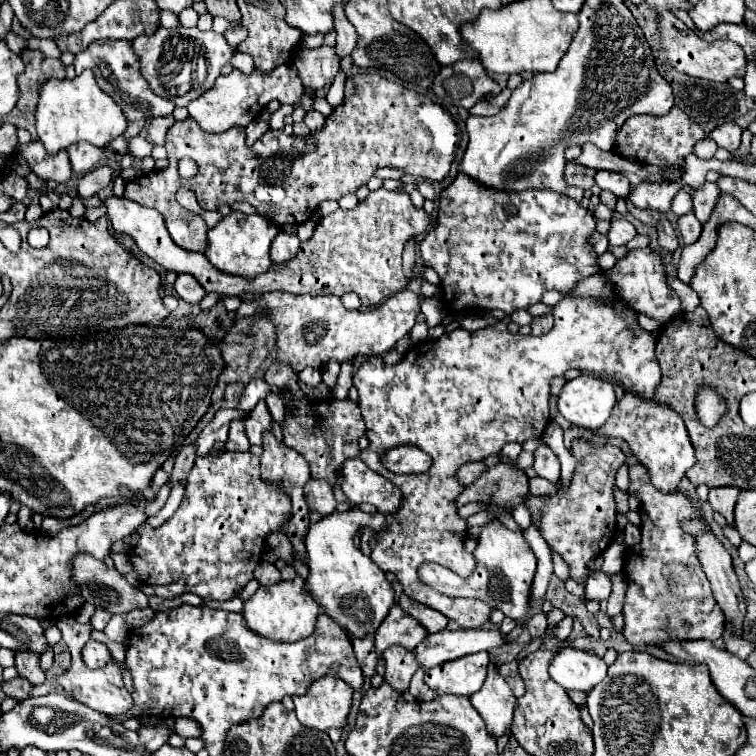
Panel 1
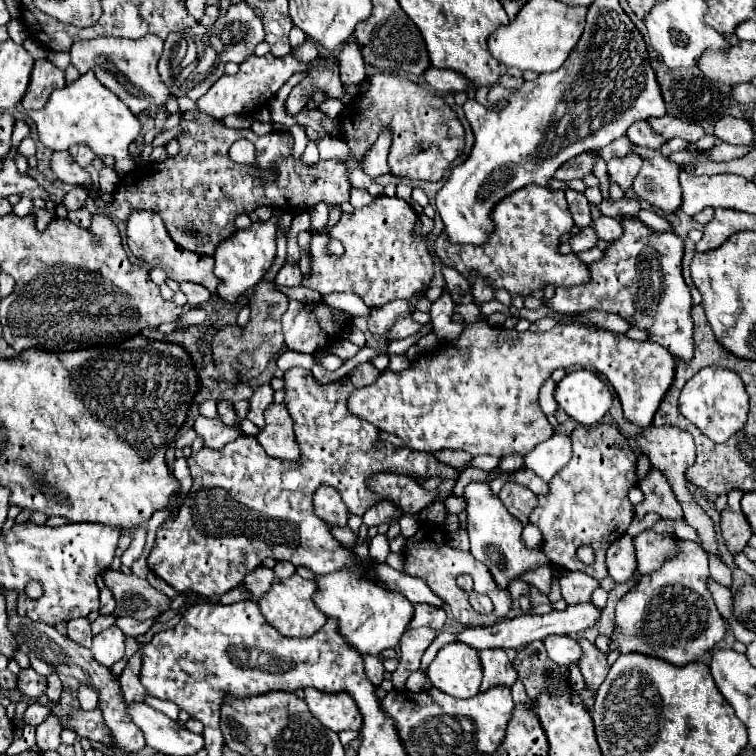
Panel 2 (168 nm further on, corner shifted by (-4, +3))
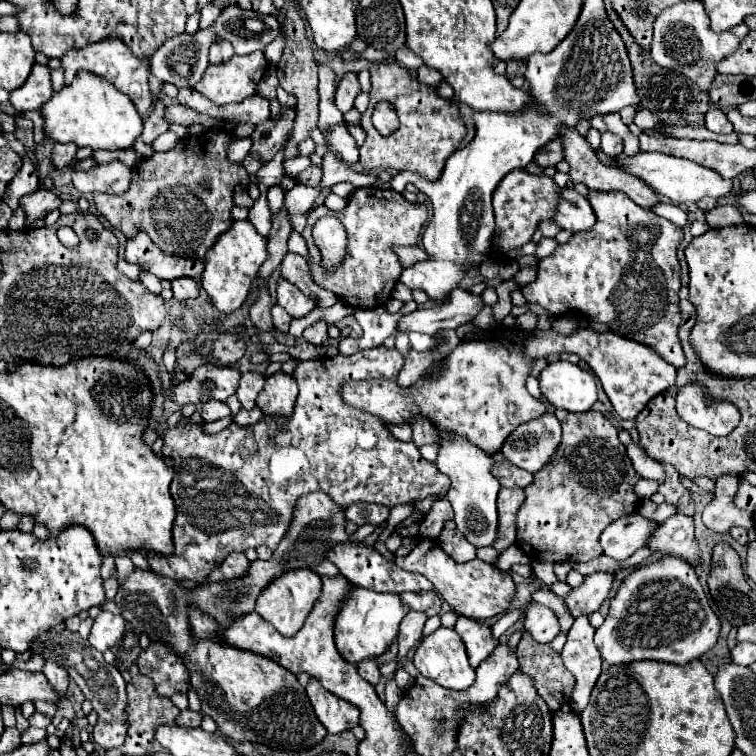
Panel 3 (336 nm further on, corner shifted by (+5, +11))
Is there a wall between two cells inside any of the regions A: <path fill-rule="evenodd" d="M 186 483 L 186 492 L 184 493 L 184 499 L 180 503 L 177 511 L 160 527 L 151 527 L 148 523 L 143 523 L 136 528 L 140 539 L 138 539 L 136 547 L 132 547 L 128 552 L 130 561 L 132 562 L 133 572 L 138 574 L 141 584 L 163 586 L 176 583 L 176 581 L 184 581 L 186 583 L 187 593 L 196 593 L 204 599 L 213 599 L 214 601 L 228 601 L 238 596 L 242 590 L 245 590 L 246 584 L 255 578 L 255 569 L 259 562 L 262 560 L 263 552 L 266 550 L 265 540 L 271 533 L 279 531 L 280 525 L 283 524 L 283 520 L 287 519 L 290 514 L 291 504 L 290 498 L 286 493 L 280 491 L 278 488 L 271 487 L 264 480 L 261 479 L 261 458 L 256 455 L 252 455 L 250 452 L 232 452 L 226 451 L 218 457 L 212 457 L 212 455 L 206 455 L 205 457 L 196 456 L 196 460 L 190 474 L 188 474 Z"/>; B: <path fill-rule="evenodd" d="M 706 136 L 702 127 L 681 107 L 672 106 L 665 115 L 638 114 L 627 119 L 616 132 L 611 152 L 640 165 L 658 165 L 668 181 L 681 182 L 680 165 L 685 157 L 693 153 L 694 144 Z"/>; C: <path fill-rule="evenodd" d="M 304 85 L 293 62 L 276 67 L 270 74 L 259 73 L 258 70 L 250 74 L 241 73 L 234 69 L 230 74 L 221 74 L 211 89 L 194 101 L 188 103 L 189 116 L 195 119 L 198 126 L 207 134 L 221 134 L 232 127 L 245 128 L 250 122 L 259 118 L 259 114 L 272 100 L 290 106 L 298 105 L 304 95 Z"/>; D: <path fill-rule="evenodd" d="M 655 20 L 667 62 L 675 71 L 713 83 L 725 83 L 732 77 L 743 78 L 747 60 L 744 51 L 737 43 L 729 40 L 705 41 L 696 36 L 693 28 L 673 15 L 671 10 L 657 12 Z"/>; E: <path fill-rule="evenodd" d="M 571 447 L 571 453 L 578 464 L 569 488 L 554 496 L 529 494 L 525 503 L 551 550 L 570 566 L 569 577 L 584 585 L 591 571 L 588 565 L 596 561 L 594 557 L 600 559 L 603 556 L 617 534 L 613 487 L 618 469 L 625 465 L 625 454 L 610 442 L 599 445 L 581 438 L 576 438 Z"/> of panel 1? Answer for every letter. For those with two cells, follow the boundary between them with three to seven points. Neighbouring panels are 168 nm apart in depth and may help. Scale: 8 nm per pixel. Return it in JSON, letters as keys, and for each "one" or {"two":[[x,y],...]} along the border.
{"A":"one","B":"one","C":"one","D":"one","E":"one"}

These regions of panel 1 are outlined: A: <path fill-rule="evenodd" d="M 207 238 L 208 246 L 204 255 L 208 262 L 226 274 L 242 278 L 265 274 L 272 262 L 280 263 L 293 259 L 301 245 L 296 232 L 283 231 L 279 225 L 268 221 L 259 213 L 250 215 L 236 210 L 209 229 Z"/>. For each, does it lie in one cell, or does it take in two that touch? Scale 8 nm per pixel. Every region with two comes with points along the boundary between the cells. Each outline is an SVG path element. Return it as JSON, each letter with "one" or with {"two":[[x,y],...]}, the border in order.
{"A":{"two":[[282,229],[272,239],[270,244],[269,258],[272,261]]}}

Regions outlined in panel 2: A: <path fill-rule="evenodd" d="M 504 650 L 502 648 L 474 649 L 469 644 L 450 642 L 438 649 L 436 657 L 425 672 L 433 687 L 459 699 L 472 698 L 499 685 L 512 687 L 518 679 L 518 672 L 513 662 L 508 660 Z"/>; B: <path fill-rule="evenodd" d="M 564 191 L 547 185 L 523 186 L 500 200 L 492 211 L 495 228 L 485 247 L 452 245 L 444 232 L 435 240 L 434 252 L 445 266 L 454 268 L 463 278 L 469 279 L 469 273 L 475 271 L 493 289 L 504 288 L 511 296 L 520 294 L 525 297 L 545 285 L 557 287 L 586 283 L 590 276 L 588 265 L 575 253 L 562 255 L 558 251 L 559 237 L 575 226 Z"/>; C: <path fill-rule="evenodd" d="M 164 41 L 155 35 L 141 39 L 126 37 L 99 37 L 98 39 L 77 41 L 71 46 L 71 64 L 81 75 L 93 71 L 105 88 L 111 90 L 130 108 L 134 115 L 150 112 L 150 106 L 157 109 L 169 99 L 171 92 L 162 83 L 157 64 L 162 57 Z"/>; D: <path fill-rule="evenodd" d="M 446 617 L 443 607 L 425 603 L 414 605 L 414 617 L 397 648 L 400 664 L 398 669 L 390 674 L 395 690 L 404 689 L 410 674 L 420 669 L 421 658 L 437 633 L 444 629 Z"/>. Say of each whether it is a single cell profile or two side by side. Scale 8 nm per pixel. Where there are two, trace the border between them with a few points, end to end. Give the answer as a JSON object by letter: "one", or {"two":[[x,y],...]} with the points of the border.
{"A":{"two":[[477,649],[482,676],[479,685],[480,692]]},"B":"one","C":"one","D":{"two":[[409,629],[426,625],[432,627],[437,632]]}}

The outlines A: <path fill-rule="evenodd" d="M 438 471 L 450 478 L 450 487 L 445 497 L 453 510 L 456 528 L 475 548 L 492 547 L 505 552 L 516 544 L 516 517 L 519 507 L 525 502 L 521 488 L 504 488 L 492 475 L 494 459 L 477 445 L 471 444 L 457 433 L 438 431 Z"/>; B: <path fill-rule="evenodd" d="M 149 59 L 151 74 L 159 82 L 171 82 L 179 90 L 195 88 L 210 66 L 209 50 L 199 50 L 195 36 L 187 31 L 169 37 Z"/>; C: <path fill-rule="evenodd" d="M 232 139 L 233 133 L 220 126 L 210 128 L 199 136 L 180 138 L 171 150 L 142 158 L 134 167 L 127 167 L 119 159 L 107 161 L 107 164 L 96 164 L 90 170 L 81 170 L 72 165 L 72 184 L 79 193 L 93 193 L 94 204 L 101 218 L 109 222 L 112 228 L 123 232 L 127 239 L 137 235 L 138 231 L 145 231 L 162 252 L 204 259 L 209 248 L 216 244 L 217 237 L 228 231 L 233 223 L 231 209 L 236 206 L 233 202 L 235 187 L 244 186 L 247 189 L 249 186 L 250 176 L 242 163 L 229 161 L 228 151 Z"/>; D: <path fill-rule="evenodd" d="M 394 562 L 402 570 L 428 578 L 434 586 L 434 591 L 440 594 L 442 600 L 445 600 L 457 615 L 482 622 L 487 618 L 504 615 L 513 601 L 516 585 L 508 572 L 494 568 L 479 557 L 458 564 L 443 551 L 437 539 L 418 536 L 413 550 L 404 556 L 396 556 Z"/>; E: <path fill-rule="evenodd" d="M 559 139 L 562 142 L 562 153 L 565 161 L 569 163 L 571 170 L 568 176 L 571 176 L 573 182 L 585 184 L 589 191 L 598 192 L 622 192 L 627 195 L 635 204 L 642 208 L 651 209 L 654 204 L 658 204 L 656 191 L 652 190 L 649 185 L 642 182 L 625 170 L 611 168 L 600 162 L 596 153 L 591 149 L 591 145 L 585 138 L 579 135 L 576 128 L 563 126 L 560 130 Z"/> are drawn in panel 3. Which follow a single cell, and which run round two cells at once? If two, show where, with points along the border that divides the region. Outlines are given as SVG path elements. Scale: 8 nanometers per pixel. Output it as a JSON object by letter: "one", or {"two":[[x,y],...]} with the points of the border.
{"A":{"two":[[502,487],[497,493],[498,528],[497,538],[492,547]]},"B":"one","C":{"two":[[132,167],[129,187],[122,193],[93,193]]},"D":"one","E":"one"}

